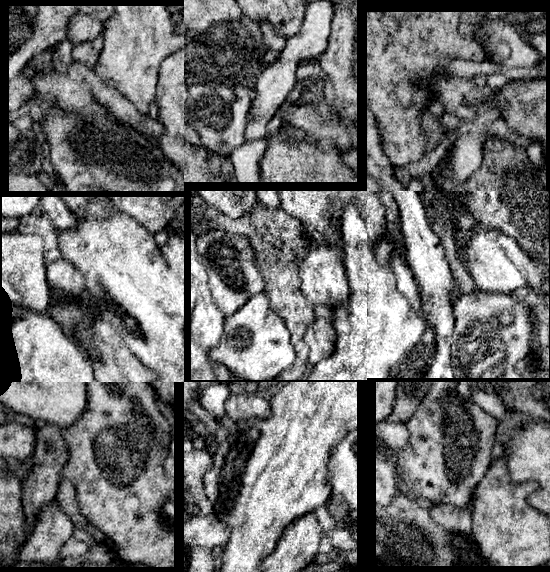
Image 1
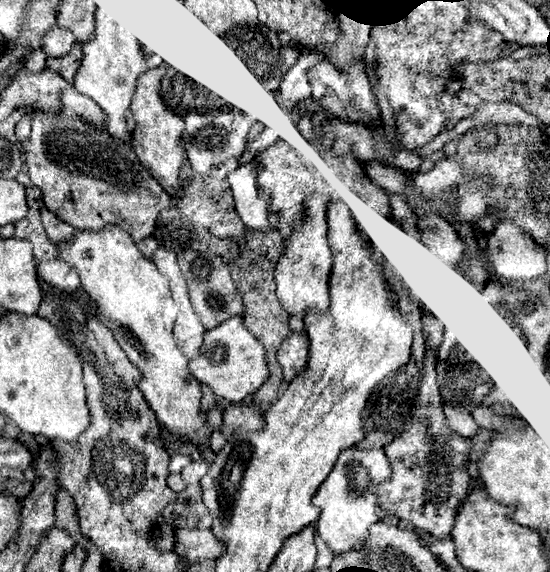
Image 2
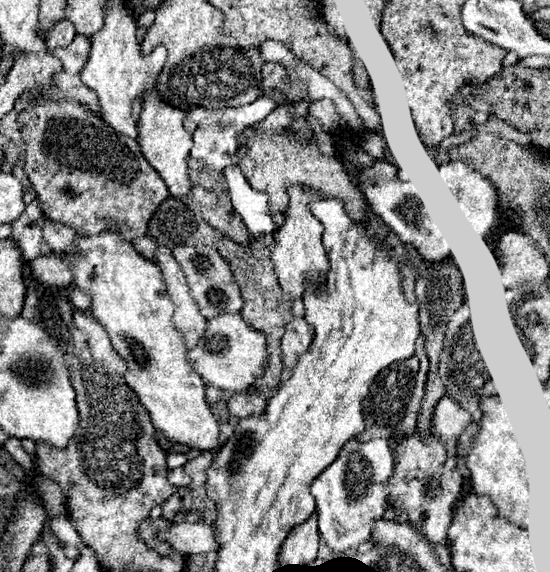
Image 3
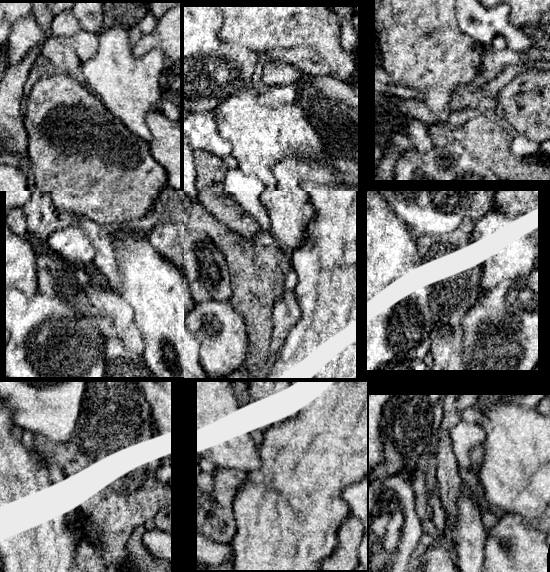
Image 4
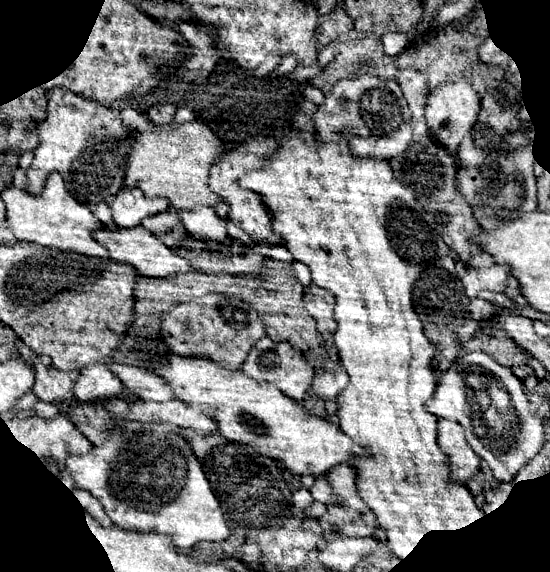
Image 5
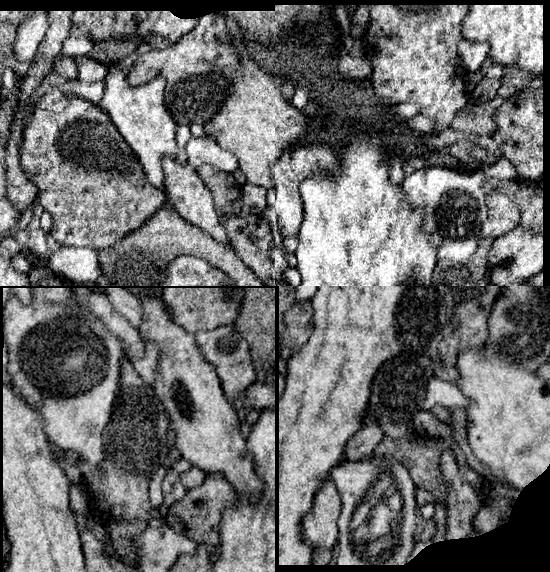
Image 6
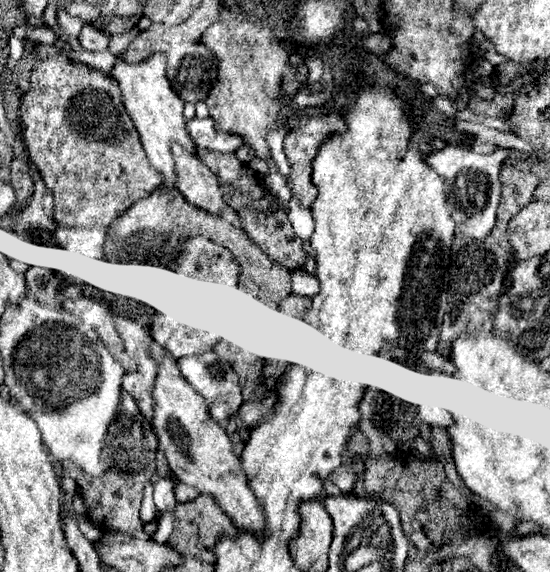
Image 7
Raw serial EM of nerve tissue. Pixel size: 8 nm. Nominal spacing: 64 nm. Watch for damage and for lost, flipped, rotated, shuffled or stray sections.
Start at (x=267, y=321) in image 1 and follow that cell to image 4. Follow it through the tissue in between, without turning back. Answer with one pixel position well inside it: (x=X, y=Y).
(x=223, y=336)

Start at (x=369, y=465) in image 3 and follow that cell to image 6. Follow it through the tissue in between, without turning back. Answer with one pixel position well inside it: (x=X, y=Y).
(x=378, y=522)

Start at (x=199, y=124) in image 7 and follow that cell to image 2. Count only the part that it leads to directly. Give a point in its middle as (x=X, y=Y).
(x=215, y=141)

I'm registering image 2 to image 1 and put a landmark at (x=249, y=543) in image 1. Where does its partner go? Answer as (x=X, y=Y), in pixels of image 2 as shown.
(x=247, y=555)

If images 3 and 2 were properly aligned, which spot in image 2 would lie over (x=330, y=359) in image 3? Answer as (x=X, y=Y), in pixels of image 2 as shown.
(x=323, y=373)

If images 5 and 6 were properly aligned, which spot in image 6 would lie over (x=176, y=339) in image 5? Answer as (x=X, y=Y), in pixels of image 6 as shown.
(x=163, y=279)

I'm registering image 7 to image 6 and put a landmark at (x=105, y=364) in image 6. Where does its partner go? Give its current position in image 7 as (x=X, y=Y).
(x=97, y=376)

